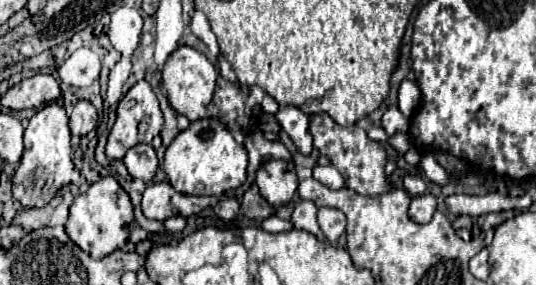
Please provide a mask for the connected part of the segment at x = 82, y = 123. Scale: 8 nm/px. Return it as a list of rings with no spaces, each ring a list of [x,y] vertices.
[[[87,100],[77,102],[77,106],[73,108],[73,112],[69,116],[69,128],[71,128],[71,132],[75,136],[85,136],[95,126],[97,126],[97,110],[93,108],[93,104],[87,102]]]

